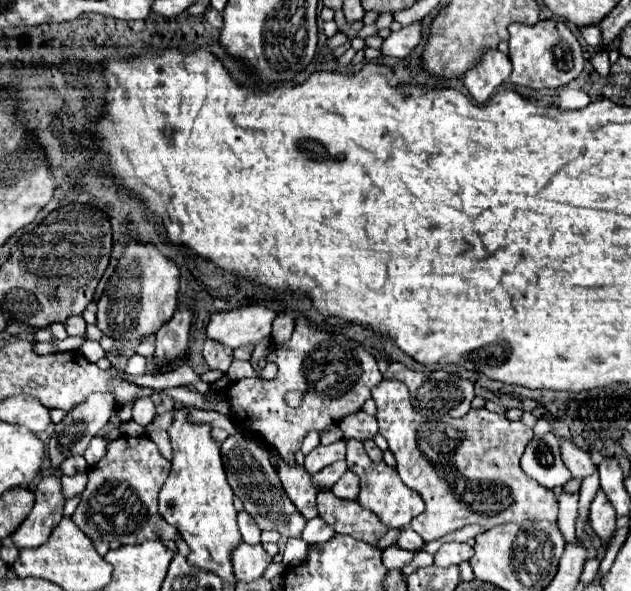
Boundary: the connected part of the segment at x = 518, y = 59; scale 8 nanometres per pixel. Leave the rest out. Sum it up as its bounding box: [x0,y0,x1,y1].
[509,20,583,90]

